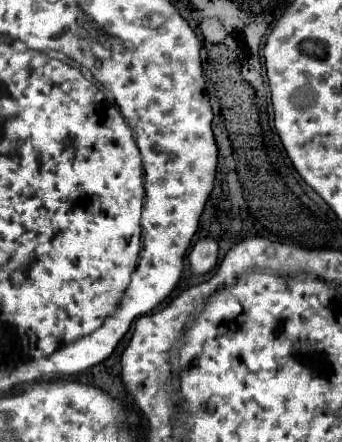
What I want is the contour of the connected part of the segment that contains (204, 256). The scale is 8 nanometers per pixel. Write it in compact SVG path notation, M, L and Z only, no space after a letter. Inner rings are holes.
M202 237L190 251L188 255L190 267L194 275L204 275L208 273L216 261L218 261L218 243L214 237Z

